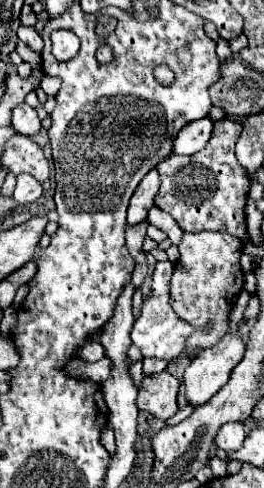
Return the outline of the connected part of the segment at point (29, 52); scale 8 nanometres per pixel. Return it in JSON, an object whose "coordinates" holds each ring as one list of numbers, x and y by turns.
{"coordinates":[[19,41,19,43,17,43,17,53,19,53,19,55,23,57,23,61,25,61,25,63,29,63,33,69,41,69,41,63,43,63,41,55,39,55,37,51,33,51,31,47,23,45,23,41]]}

